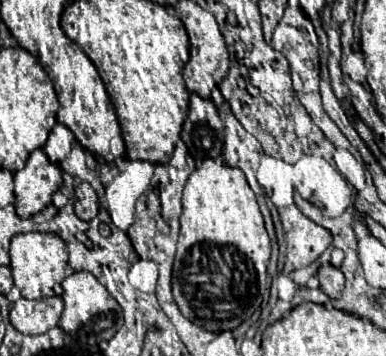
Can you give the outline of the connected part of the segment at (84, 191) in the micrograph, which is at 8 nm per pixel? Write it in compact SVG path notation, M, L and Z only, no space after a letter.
M78 181L76 191L74 191L74 213L78 215L78 219L90 221L98 215L98 211L100 211L100 207L98 207L96 191L88 183Z

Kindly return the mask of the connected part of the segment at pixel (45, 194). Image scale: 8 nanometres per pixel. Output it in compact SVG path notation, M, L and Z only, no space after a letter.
M42 149L30 153L24 169L14 175L16 213L26 219L40 213L52 201L52 193L62 185L60 169L46 157Z

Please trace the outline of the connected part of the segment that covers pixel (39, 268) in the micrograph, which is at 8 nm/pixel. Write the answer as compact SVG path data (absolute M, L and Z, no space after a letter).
M20 233L10 241L10 269L14 285L26 299L44 299L62 295L62 279L68 275L66 243L56 233Z

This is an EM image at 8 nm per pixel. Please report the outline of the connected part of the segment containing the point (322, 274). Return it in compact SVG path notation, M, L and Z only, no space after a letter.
M322 265L318 269L318 275L316 275L318 283L320 283L320 289L332 297L332 299L340 299L342 297L342 289L344 289L344 275L340 269L332 267L332 265Z

